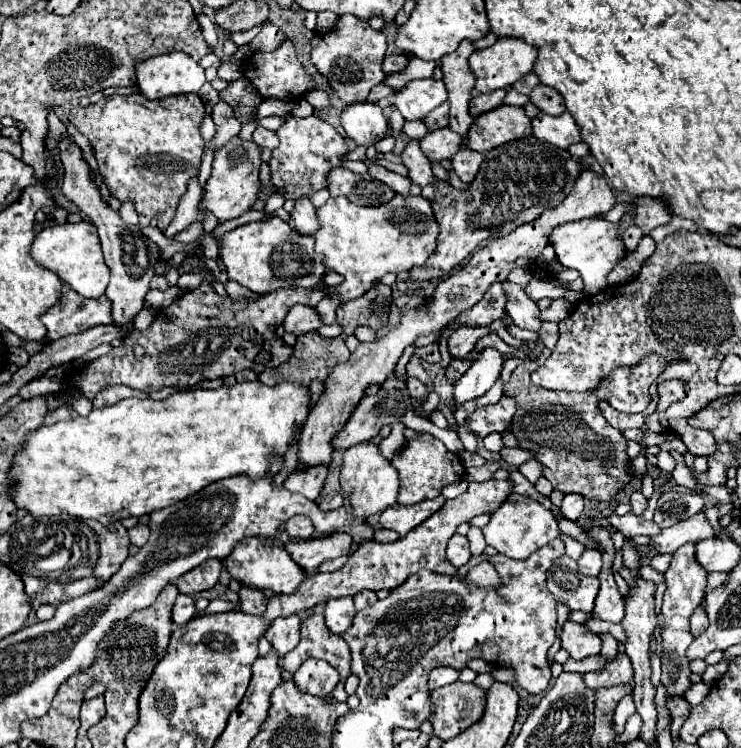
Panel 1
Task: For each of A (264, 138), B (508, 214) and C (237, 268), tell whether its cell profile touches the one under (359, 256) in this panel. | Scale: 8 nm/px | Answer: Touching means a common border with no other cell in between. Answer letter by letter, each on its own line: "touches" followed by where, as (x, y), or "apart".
A: apart
B: touches (437, 235)
C: touches (318, 253)

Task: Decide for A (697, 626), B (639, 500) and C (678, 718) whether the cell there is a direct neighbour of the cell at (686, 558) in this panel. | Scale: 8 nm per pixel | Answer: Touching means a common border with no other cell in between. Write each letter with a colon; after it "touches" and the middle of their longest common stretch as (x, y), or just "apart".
A: touches (689, 621)
B: apart
C: touches (675, 697)

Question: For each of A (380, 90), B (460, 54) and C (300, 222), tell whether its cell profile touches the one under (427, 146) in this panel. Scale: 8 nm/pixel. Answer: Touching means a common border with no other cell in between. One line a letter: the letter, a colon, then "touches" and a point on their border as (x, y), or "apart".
A: apart
B: touches (456, 132)
C: apart

